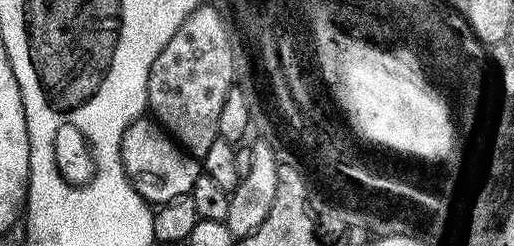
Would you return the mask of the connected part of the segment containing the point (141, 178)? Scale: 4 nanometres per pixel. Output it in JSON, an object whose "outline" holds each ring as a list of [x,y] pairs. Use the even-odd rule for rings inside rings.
{"outline":[[[143,116],[133,122],[122,137],[122,163],[130,183],[145,202],[161,204],[189,195],[200,173],[199,159],[186,153],[157,121]]]}

